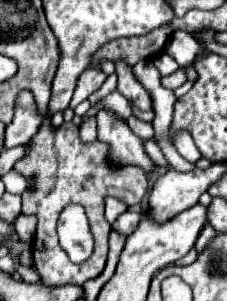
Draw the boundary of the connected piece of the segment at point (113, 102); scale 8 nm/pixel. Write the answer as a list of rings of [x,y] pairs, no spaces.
[[[112,92],[104,98],[100,98],[100,102],[94,106],[96,110],[108,110],[112,114],[116,114],[120,120],[128,120],[132,110],[128,110],[128,102],[124,102],[124,98],[120,98],[120,92]]]

